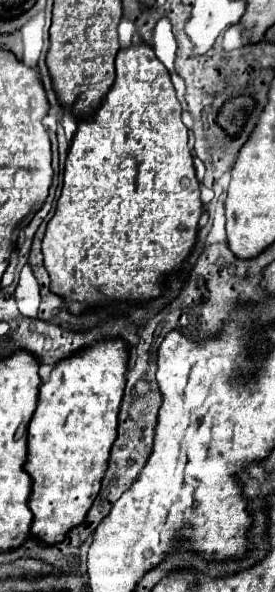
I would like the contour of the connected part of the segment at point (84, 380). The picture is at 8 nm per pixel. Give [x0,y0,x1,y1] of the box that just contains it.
[24,339,130,545]

